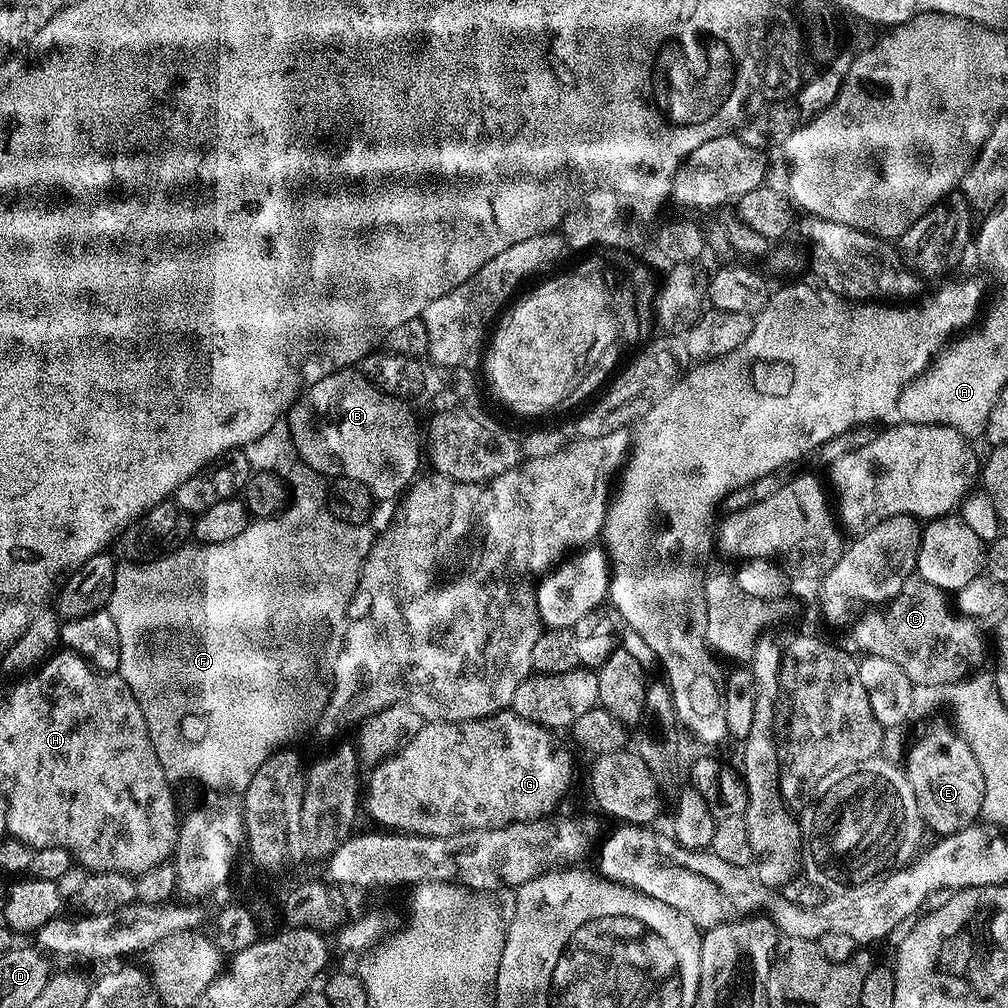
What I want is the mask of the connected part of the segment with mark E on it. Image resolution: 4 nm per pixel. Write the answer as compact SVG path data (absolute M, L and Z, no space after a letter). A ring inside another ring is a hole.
M948 728L930 729L913 748L911 745L907 749L908 761L902 764L916 799L919 819L923 823L925 820L940 836L969 827L975 821L972 819L980 816L984 801L982 770L964 737Z

